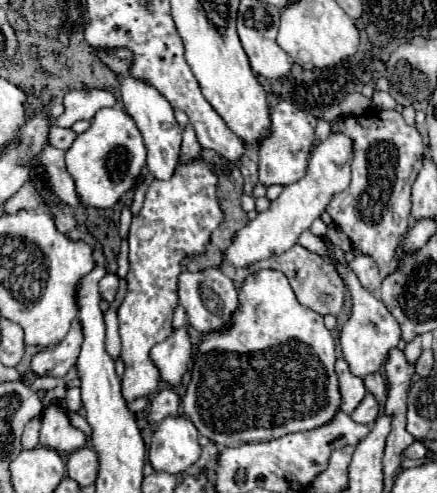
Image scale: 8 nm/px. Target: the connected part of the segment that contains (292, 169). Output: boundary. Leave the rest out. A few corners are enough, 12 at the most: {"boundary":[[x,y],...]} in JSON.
{"boundary":[[283,100],[259,142],[259,182],[305,176],[315,116]]}

